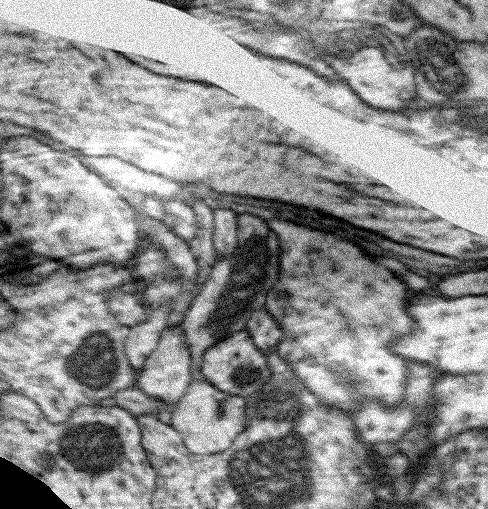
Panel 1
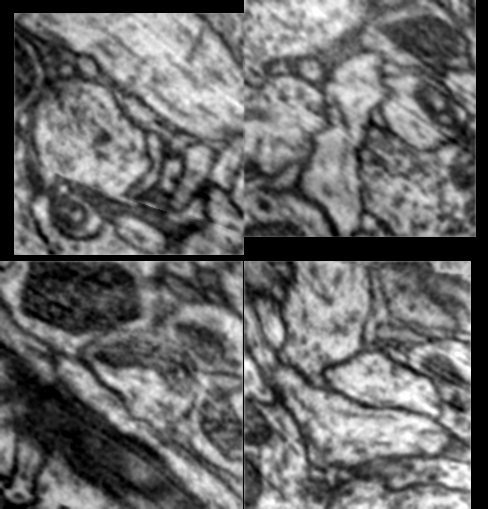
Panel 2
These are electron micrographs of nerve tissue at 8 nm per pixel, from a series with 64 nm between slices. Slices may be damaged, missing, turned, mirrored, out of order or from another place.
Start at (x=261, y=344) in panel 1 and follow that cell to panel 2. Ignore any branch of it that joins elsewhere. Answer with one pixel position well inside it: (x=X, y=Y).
(x=274, y=329)

